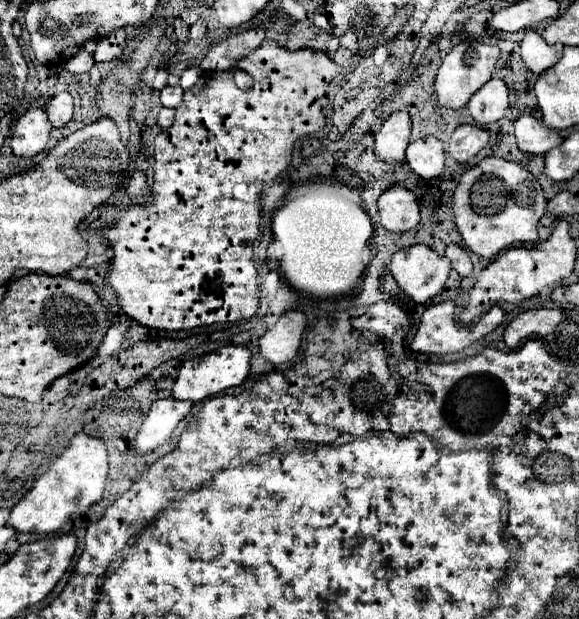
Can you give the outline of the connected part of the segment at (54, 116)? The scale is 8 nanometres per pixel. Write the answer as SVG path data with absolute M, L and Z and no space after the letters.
M62 92L62 94L54 96L46 106L48 120L56 128L62 128L72 120L72 110L74 110L74 102L72 102L70 92Z

